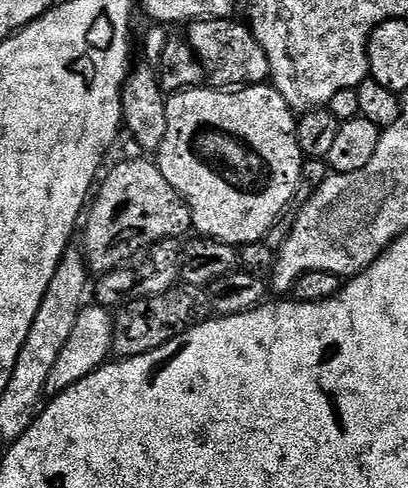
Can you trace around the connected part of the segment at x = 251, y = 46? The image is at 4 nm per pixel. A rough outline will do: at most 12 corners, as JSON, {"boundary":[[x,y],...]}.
{"boundary":[[239,19],[192,21],[185,40],[216,89],[264,84],[269,55]]}

